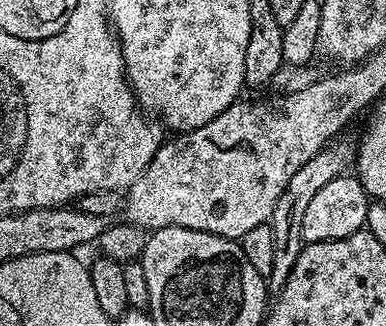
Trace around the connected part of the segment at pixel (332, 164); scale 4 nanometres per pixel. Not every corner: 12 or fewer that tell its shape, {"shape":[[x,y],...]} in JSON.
{"shape":[[336,140],[285,184],[269,223],[272,295],[297,264],[313,196],[356,165],[356,143]]}

